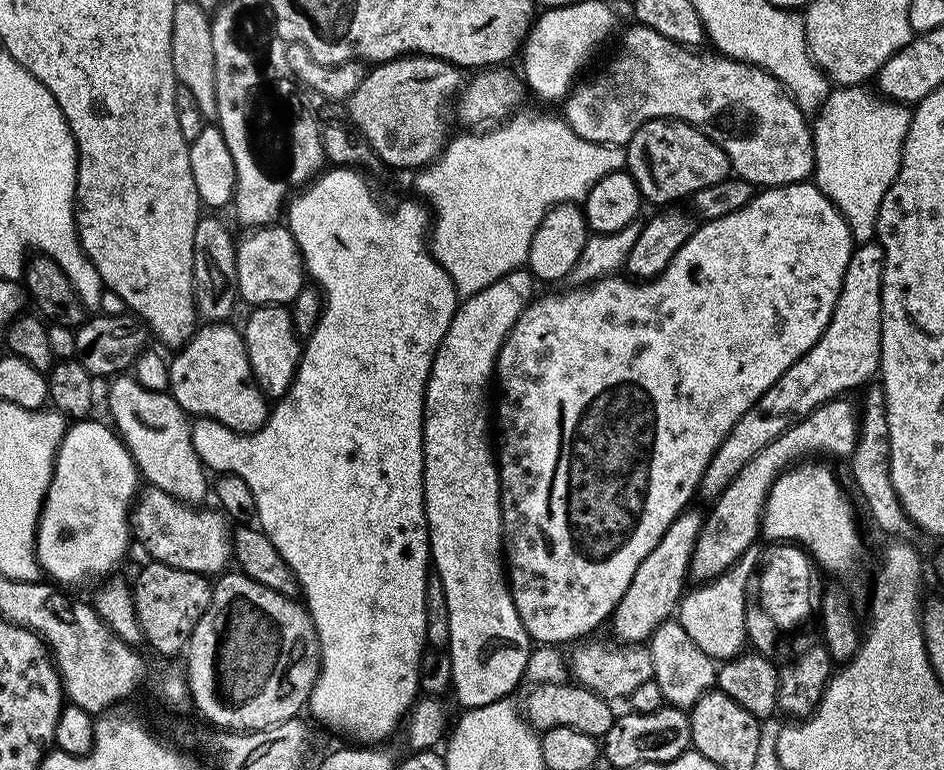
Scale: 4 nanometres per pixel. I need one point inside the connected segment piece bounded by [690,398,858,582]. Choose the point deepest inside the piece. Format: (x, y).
(832, 429)

